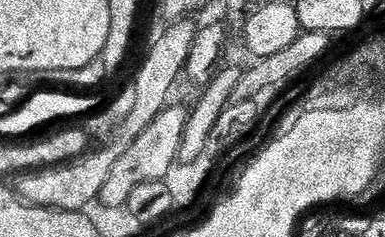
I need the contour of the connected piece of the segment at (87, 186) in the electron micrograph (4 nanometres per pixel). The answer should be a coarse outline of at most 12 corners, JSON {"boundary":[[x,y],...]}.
{"boundary":[[178,21],[132,80],[103,151],[17,180],[32,207],[85,212],[183,78],[196,27]]}

